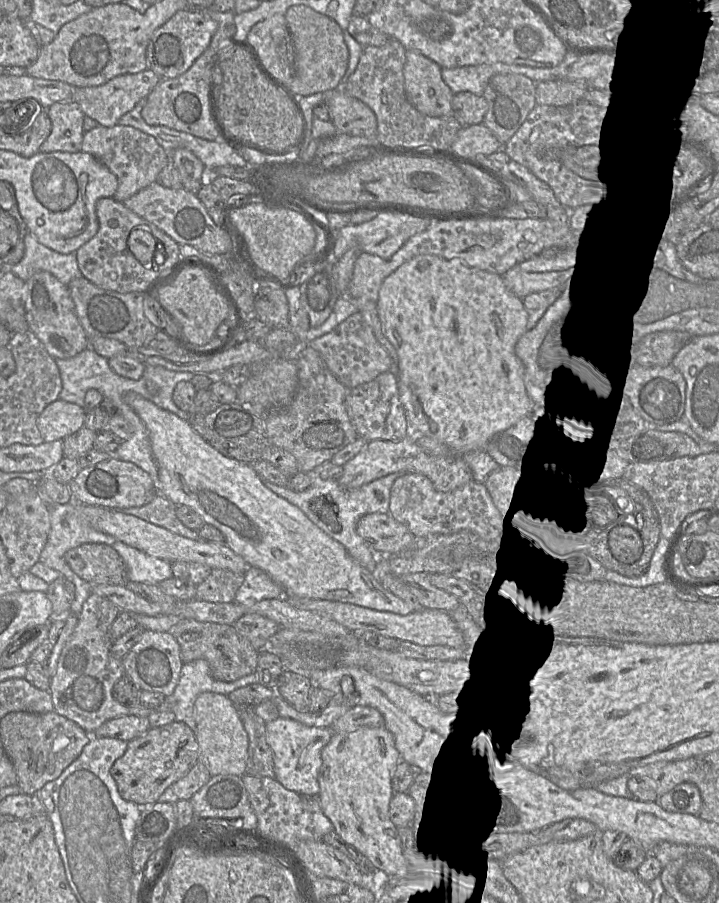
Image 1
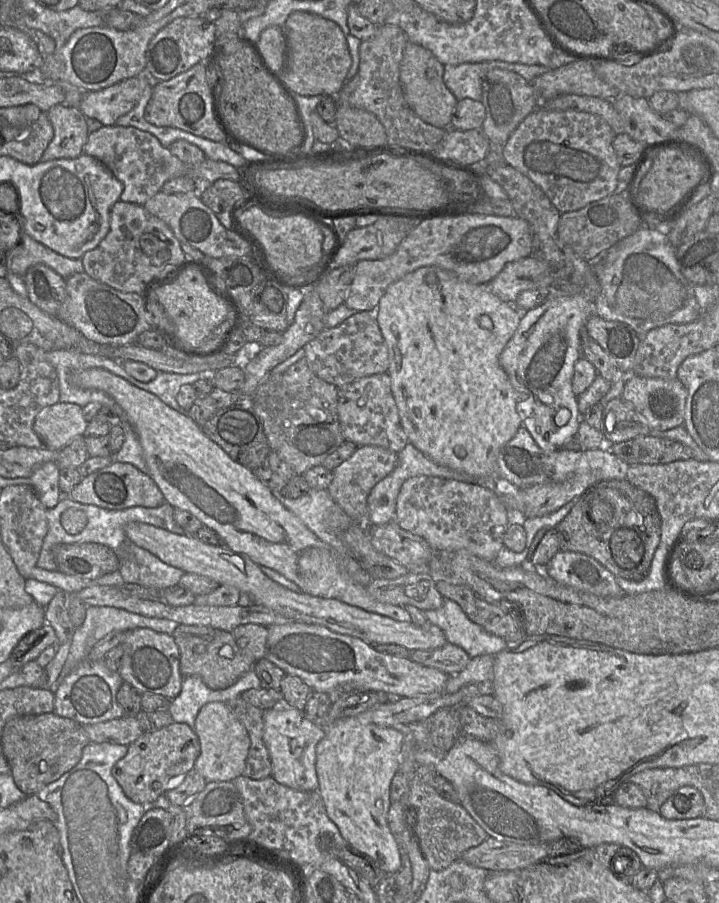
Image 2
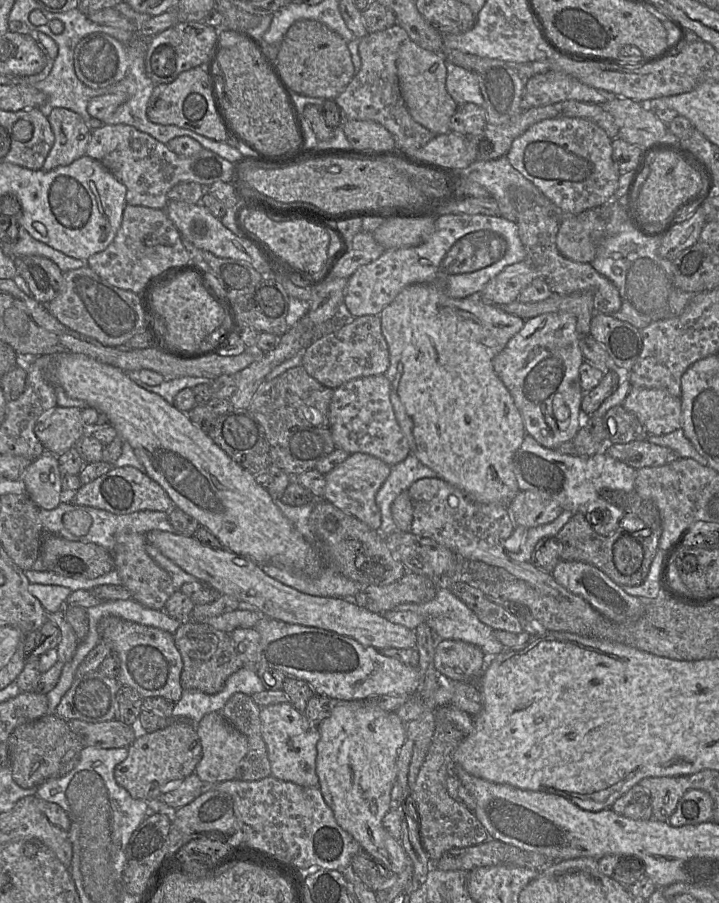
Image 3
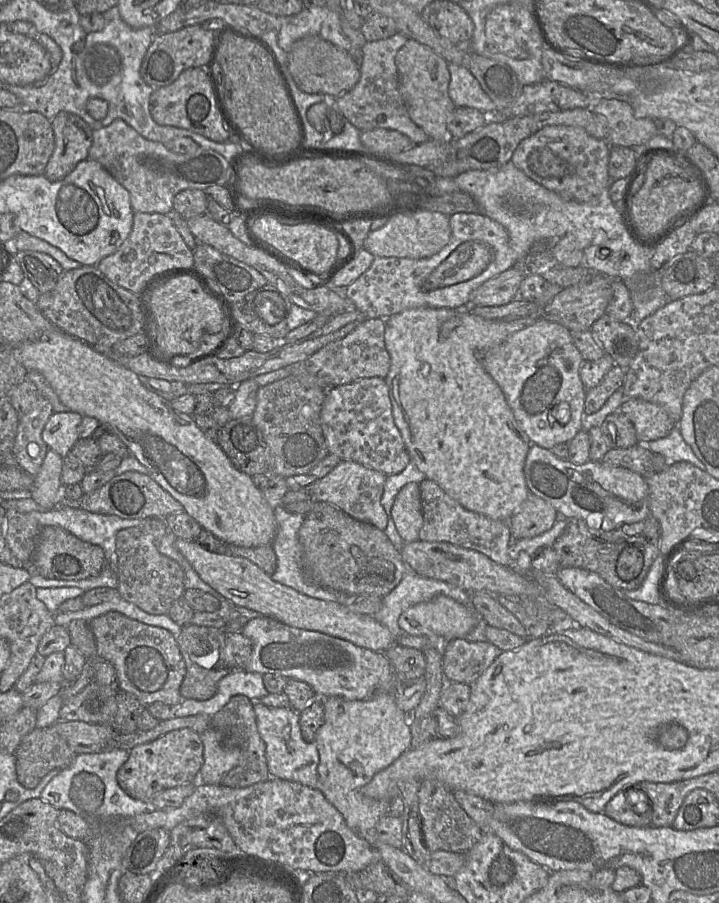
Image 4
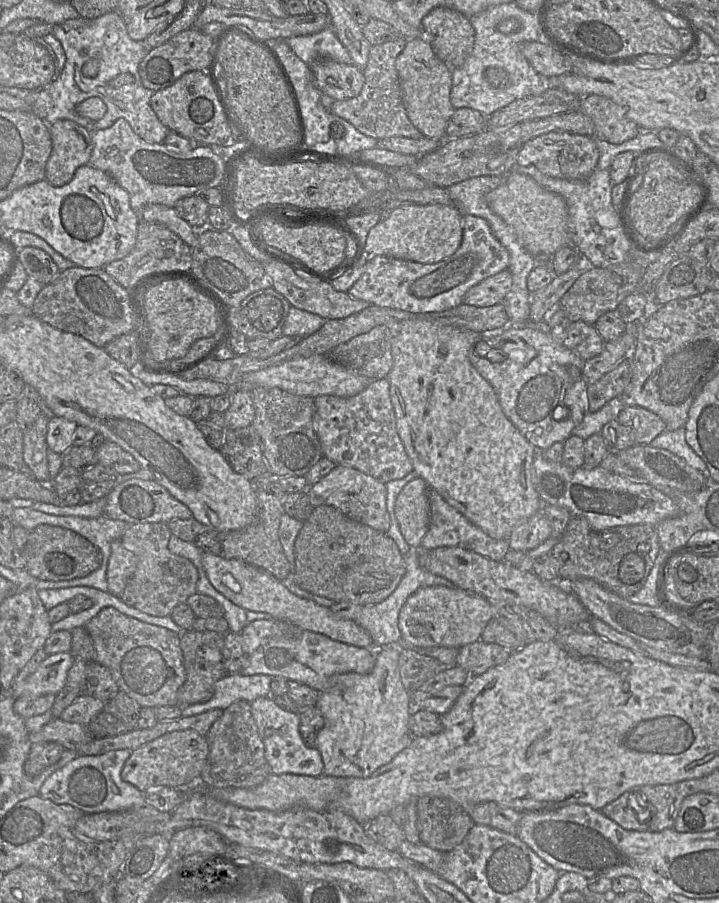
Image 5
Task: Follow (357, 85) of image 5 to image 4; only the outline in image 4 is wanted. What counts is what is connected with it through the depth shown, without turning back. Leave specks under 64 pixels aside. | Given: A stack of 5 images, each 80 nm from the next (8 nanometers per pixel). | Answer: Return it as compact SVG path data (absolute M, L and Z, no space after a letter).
M308 35L297 40L288 52L288 70L297 86L309 94L323 94L335 99L351 90L360 79L360 68L351 53L316 35Z

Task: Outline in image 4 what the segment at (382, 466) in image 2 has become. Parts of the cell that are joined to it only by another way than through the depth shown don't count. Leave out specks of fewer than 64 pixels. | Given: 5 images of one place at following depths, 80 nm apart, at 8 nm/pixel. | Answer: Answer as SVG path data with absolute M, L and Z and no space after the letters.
M341 461L322 479L317 479L310 491L315 502L335 505L352 518L371 524L381 531L387 527L387 514L381 504L381 497L387 476L354 461Z

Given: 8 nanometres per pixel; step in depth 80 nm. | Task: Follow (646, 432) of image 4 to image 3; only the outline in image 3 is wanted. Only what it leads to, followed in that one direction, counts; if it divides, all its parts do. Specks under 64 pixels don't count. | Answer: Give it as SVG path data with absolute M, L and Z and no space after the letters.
M631 387L622 405L638 418L648 435L661 436L683 428L682 400L666 390Z

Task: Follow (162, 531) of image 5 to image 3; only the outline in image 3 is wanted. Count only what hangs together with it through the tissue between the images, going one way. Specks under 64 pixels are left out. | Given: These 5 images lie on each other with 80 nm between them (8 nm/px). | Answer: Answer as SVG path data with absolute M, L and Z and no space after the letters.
M120 534L113 550L115 571L121 585L124 586L135 600L152 610L163 610L169 597L176 591L172 578L146 552L147 539L145 534Z

